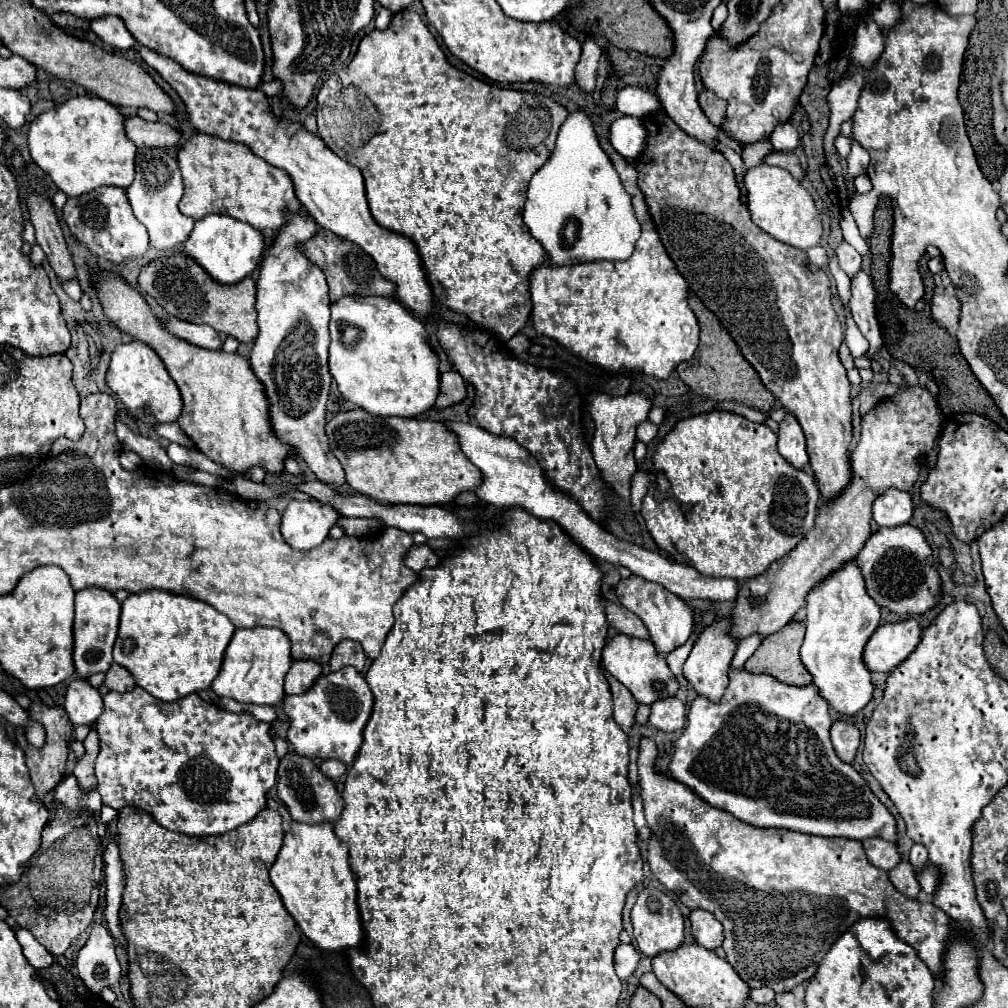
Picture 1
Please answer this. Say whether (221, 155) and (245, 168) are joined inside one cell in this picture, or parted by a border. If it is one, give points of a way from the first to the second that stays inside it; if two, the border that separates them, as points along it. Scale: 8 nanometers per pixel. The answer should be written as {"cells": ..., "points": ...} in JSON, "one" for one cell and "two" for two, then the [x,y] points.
{"cells":"one","points":[[232,165]]}

